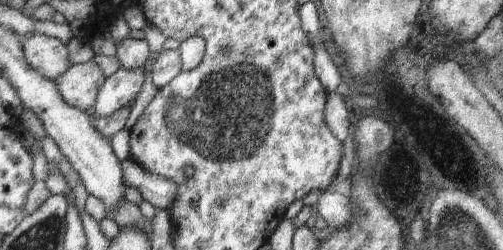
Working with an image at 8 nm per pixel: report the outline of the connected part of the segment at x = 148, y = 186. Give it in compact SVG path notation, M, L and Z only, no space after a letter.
M133 158L121 163L123 182L127 187L139 189L143 200L149 202L156 209L171 208L175 201L175 183L171 179L153 174L141 168Z

